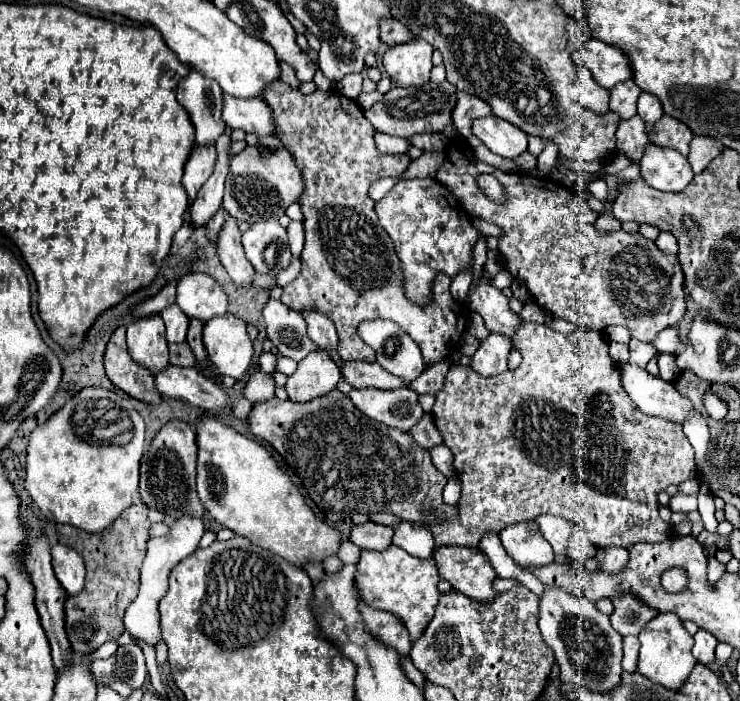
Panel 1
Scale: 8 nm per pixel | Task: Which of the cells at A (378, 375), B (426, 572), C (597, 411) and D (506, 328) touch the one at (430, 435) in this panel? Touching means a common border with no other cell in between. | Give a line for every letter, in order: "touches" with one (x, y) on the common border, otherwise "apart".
A: apart
B: apart
C: touches (436, 426)
D: apart

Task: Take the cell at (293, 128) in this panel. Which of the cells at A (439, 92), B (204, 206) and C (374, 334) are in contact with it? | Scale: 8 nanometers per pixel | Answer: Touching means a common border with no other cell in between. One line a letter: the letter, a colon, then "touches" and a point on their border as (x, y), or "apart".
A: touches (369, 121)
B: apart
C: touches (400, 327)

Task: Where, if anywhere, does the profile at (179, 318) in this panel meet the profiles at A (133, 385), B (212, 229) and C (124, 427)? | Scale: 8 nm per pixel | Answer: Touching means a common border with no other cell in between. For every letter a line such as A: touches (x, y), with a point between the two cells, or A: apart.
A: apart
B: apart
C: apart

